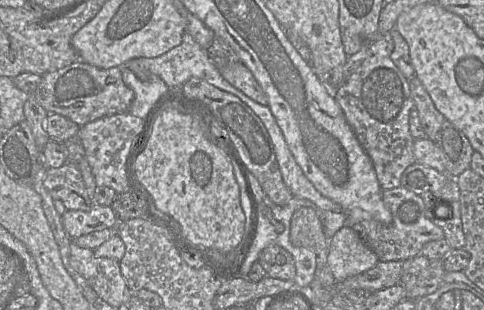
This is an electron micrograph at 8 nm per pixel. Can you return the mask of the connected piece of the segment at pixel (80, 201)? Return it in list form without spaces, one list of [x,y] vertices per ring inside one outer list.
[[[74,164],[48,168],[44,186],[51,197],[60,200],[67,210],[88,211],[92,206],[80,171]]]

